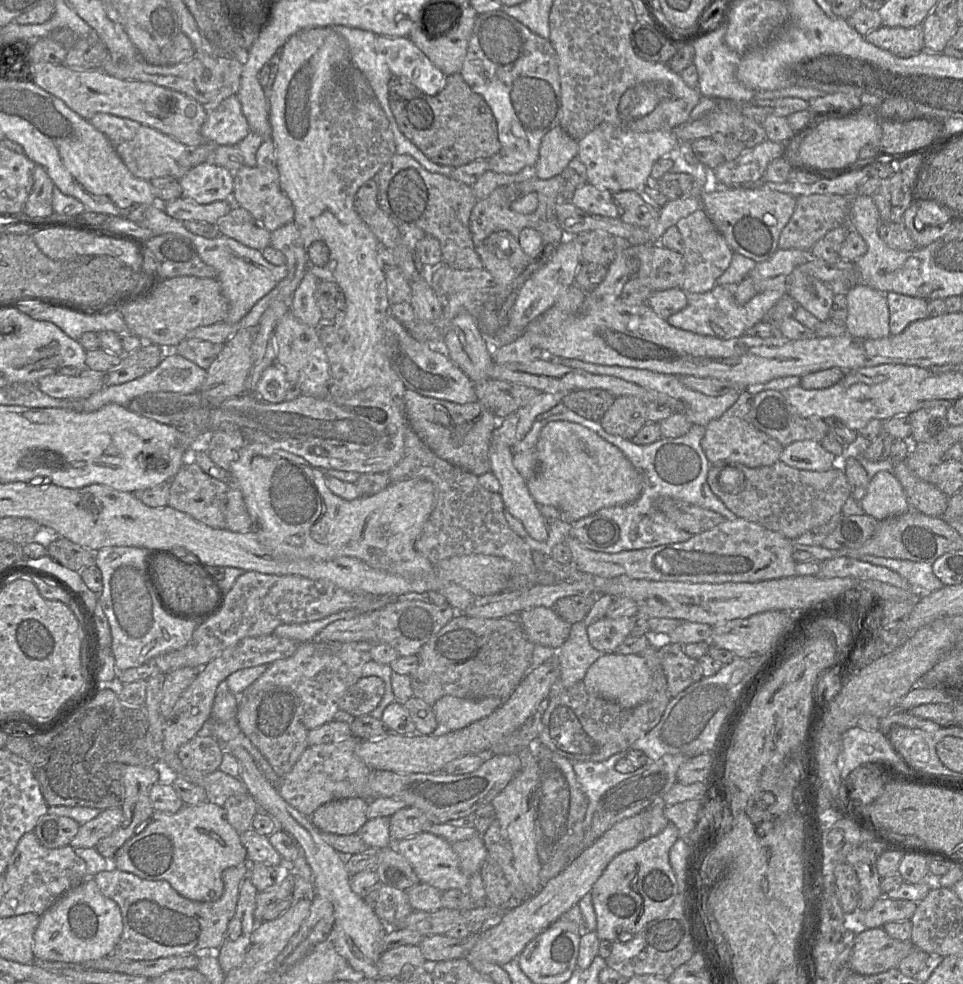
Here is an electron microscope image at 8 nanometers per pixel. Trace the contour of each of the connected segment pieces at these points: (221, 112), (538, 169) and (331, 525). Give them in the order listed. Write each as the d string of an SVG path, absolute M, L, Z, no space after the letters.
M236 95L227 97L214 107L209 107L201 127L205 143L218 146L235 146L249 132L250 128Z
M560 126L554 127L541 139L539 157L533 167L533 175L542 180L559 175L577 156L578 141Z
M247 443L230 468L229 484L235 484L241 490L253 521L253 530L272 554L319 560L354 557L372 568L388 573L404 577L422 577L430 591L443 595L457 612L464 612L475 601L475 596L469 591L442 579L435 571L434 565L415 549L415 542L435 505L434 486L427 480L392 482L377 494L345 500L329 489L324 472L312 467L300 456L261 443Z

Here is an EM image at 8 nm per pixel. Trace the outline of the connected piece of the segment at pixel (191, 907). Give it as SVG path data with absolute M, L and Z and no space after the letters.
M112 860L112 869L97 873L93 879L101 893L116 902L121 910L123 931L113 956L122 961L138 961L197 952L215 953L235 915L240 885L248 872L248 863L225 869L222 872L224 890L221 897L213 902L200 902L181 896L165 880L146 880L119 870Z

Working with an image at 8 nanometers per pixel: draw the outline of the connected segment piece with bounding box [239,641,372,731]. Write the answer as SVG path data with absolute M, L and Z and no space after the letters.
M308 641L301 643L290 657L269 664L267 670L239 696L241 699L254 697L259 692L272 687L288 687L301 700L304 726L309 731L316 729L334 720L335 714L340 710L340 699L363 677L363 667L371 661L371 649L371 643L367 642Z

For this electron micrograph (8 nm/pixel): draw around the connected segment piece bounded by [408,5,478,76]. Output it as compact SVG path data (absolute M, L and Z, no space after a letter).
M469 5L461 6L460 17L453 19L453 21L457 22L454 25L453 21L451 24L447 24L446 20L435 22L435 19L421 15L417 25L414 25L411 29L408 38L446 76L460 73L477 15L478 13Z

